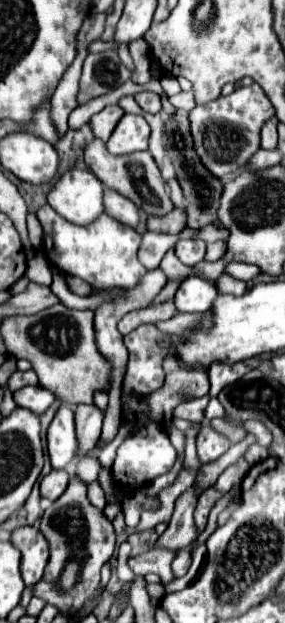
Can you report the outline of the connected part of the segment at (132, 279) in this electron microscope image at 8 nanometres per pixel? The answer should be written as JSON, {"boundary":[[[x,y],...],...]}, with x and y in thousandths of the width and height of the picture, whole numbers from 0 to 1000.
{"boundary":[[[154,329],[126,339],[126,348],[154,368],[154,406],[225,441],[281,445],[330,464],[463,464],[463,457],[477,457],[477,451],[512,438],[505,425],[491,425],[477,413],[498,380],[463,364],[379,348],[372,342],[309,361],[260,361],[211,348],[175,329]]]}

